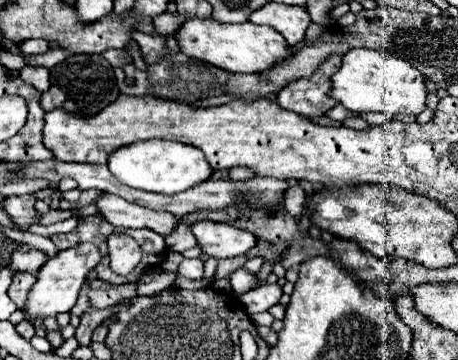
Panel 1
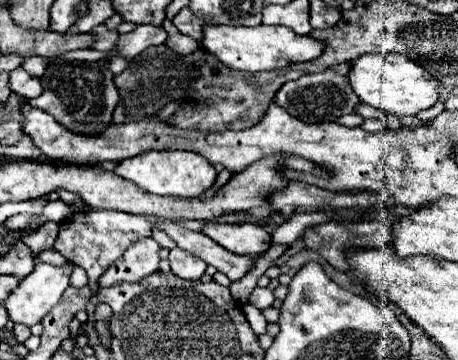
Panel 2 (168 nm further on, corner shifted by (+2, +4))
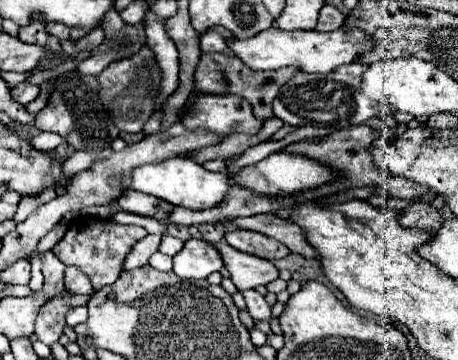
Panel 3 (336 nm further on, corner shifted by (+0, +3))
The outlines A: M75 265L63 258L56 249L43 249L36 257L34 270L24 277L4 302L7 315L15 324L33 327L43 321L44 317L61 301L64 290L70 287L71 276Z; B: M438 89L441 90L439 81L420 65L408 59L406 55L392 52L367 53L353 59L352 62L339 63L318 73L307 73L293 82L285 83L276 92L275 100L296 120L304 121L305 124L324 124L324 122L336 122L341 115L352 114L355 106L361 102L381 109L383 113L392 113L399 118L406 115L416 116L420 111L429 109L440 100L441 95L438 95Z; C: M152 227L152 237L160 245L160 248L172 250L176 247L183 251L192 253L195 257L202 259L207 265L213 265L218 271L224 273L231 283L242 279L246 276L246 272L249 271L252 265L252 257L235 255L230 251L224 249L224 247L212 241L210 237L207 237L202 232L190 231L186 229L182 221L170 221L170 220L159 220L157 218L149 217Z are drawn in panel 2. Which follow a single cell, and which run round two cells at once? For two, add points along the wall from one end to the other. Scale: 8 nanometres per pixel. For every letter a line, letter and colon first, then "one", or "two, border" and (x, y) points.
A: two, border (36, 259), (38, 258), (56, 265), (67, 261)
B: two, border (351, 62), (346, 74), (346, 82), (360, 102)
C: two, border (153, 227), (157, 226), (163, 230), (177, 246)

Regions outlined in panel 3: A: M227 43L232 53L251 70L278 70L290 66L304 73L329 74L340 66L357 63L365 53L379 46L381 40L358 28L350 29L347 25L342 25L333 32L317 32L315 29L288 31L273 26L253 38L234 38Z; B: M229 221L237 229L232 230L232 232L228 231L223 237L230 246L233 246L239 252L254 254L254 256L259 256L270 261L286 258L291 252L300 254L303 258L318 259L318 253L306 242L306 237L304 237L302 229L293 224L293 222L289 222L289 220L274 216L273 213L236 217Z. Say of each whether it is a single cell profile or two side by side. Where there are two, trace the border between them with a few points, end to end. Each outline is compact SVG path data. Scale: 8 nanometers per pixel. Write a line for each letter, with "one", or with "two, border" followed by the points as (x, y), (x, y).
A: one
B: two, border (237, 228), (240, 227), (264, 233), (279, 241), (291, 251)

